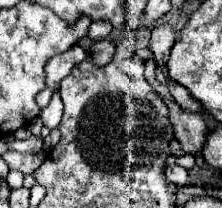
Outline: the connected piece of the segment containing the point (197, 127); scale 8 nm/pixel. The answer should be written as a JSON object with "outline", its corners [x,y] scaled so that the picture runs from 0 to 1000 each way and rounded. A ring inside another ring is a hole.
{"outline":[[[766,490],[757,577],[784,615],[784,654],[820,683],[820,721],[838,740],[883,740],[910,721],[910,683],[928,673],[928,577],[910,538],[820,529],[802,500]]]}

